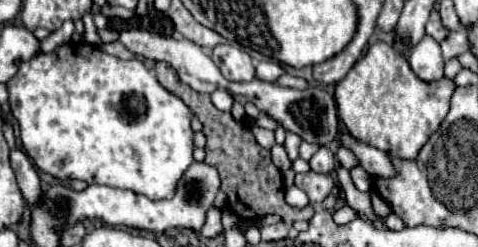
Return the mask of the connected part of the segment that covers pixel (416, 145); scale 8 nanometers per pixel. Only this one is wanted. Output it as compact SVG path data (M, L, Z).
M379 41L373 47L369 47L367 55L353 65L353 69L341 83L335 85L335 101L339 105L339 119L345 123L345 127L357 141L367 143L379 151L385 151L389 157L415 159L421 147L431 137L431 133L435 133L441 121L445 119L453 89L455 83L445 77L431 83L419 79L405 57L397 57L397 51L391 45Z

